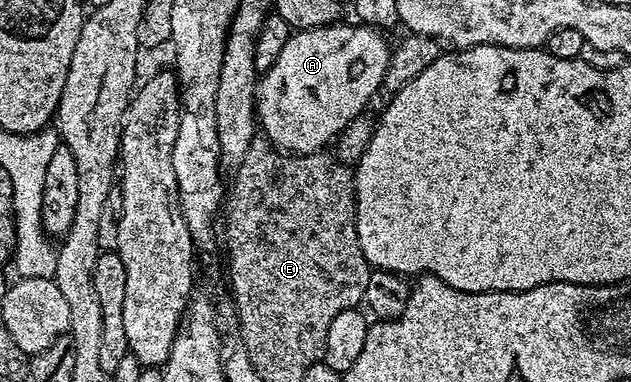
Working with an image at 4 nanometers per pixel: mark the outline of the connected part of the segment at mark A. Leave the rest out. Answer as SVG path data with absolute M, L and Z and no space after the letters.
M368 26L358 27L358 32L352 32L351 29L345 28L342 32L336 32L336 27L323 27L313 30L301 30L301 33L290 35L287 46L283 48L279 54L279 58L273 63L272 71L277 72L277 81L273 84L273 116L277 119L277 124L281 128L269 128L263 132L264 139L268 140L274 148L284 150L290 154L308 154L310 152L321 152L324 144L336 141L341 129L346 128L350 122L356 118L364 108L370 107L373 95L381 88L381 83L385 80L385 72L387 76L387 48L385 52L385 40L380 31L374 30Z

